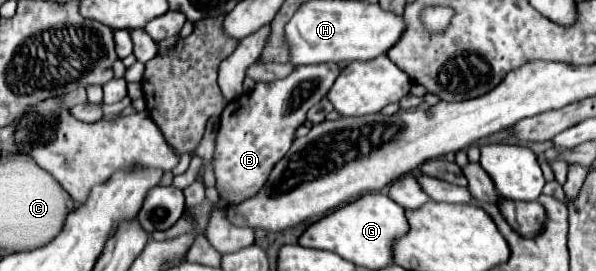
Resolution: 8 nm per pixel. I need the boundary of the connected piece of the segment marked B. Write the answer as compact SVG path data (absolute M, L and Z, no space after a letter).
M335 63L299 65L287 79L257 83L251 93L227 103L219 117L221 125L213 151L213 173L219 197L227 199L229 205L237 205L261 191L275 163L289 151L295 131L305 123L307 111L329 93L337 75L339 67Z

